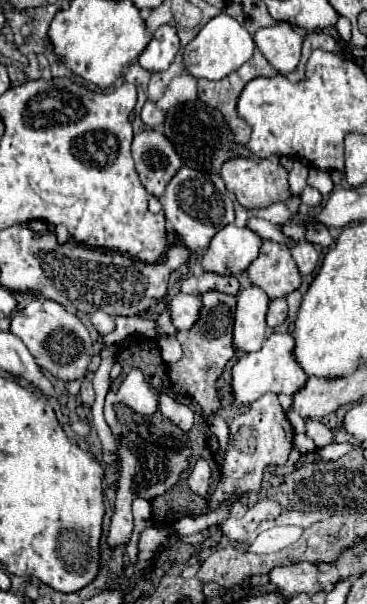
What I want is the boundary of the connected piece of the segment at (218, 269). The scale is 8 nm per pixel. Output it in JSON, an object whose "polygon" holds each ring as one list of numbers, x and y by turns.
{"polygon":[[226,225,220,229,208,249,202,253,202,269,216,275,238,277,258,257,262,237,248,227]]}

